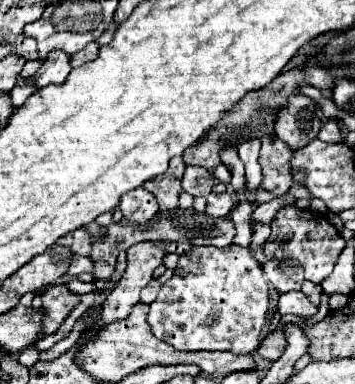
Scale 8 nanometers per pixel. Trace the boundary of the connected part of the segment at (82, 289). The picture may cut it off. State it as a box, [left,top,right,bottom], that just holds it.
[68,278,96,294]

